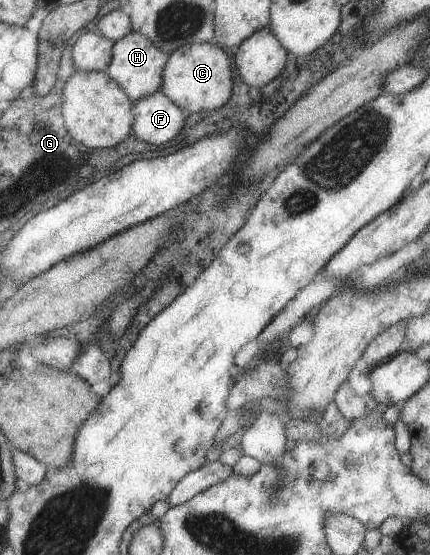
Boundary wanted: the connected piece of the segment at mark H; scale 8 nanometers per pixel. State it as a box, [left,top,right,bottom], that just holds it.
[107,31,170,102]

